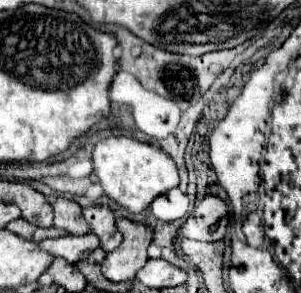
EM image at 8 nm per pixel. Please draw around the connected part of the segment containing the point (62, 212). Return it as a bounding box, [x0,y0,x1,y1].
[53,197,91,235]

